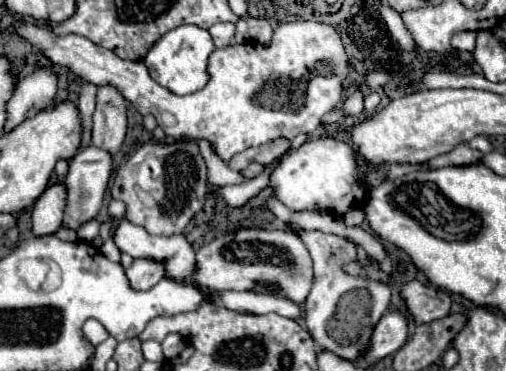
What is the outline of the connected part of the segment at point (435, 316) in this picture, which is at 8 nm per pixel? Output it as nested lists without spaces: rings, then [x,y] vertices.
[[[419,280],[403,284],[401,296],[405,298],[407,308],[417,324],[445,318],[451,310],[451,296],[447,292],[437,290],[435,286],[427,286]]]

